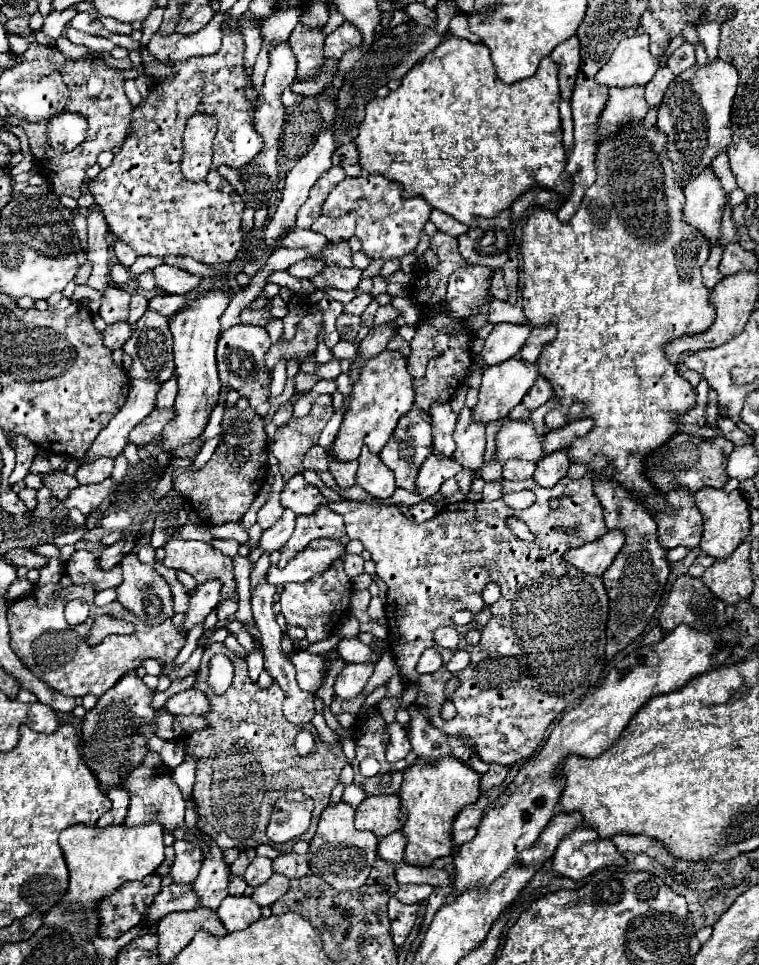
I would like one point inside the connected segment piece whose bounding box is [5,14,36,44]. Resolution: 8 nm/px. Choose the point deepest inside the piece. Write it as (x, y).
(19, 26)

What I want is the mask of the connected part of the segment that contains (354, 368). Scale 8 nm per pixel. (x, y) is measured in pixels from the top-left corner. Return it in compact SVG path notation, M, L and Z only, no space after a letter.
M381 324L377 328L373 328L373 332L369 332L361 344L359 344L359 350L357 350L357 358L351 362L351 384L357 384L357 378L361 374L361 366L365 364L365 360L377 356L381 350L387 348L387 342L389 338L395 334L397 330L391 328L389 324Z

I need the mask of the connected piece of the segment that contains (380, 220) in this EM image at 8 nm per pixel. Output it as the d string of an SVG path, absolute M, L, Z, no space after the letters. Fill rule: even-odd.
M363 174L339 182L323 204L325 216L343 216L351 210L356 212L355 236L361 240L361 250L371 260L391 260L415 250L419 232L429 220L431 206L421 196L401 198L401 186L383 178L381 174Z

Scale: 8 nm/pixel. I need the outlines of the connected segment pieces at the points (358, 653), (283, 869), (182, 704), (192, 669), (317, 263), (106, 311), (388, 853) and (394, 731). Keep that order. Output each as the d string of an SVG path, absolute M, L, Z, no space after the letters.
M345 638L339 642L337 652L345 662L369 662L373 658L373 650L365 646L359 638Z
M287 852L287 854L279 854L273 860L273 870L287 876L287 878L301 878L305 874L309 874L309 864L307 858L295 852Z
M185 690L185 692L179 692L175 696L171 696L167 702L165 702L165 710L173 716L189 716L189 714L195 714L195 716L201 716L203 712L209 710L209 702L205 698L203 692L199 690Z
M197 647L196 649L197 650L194 650L188 661L184 663L180 668L172 671L162 671L161 674L167 676L170 680L184 678L196 674L201 663L204 648Z
M305 258L303 262L295 262L289 266L289 274L295 278L313 278L321 270L323 270L321 260L313 260L313 258Z
M109 284L103 290L103 294L101 294L99 316L107 324L113 324L113 322L119 322L119 320L127 320L127 316L129 316L129 300L131 300L131 296L125 290Z
M393 832L381 838L377 846L377 856L381 856L385 862L399 864L403 860L403 848L405 848L405 836L401 832Z
M391 722L391 724L387 724L387 734L389 734L387 762L403 760L411 750L411 744L407 740L407 732L403 730L403 726L399 722Z

